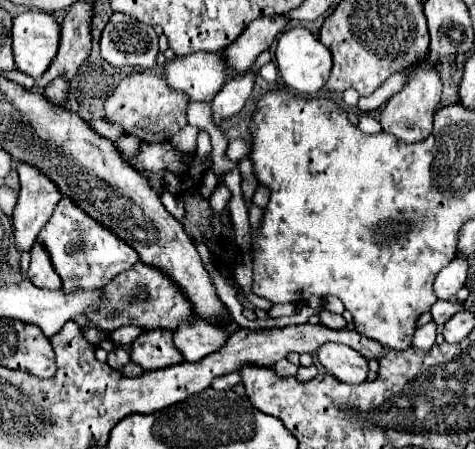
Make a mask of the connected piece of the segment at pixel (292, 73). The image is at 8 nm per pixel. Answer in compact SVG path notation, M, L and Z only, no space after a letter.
M303 26L285 30L279 40L277 40L277 50L275 50L275 60L277 60L277 68L279 74L283 78L283 82L301 92L301 94L315 94L319 92L331 72L331 52Z

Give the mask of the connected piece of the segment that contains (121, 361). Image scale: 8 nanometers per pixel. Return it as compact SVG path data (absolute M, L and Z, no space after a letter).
M119 348L119 350L115 350L115 352L109 352L107 364L109 364L113 370L121 370L129 360L131 360L129 354L127 354L123 348Z

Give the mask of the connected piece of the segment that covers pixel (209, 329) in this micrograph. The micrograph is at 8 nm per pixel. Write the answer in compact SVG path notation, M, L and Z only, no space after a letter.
M197 322L197 324L183 324L177 332L173 332L173 338L187 362L199 362L201 358L223 348L229 336L237 330L241 330L237 322L229 324Z

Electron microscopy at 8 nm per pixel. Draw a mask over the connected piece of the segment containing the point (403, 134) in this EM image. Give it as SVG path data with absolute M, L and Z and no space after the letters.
M417 70L415 76L405 86L405 90L401 90L393 98L389 98L389 102L383 106L381 118L379 118L383 132L393 134L397 140L401 140L405 144L415 144L415 142L425 140L433 130L433 114L435 114L439 98L441 98L441 88L443 88L443 84L441 84L437 70Z

